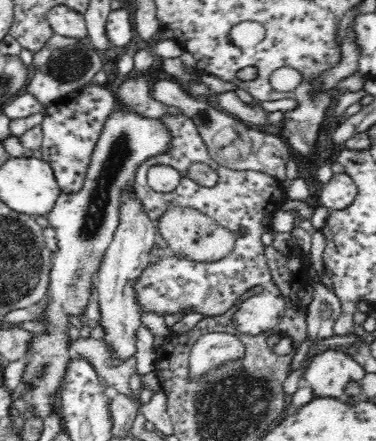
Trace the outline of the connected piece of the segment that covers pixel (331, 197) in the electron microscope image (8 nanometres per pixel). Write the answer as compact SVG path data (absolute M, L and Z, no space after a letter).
M346 172L334 174L319 193L322 205L328 210L342 210L350 207L356 196L357 185Z

